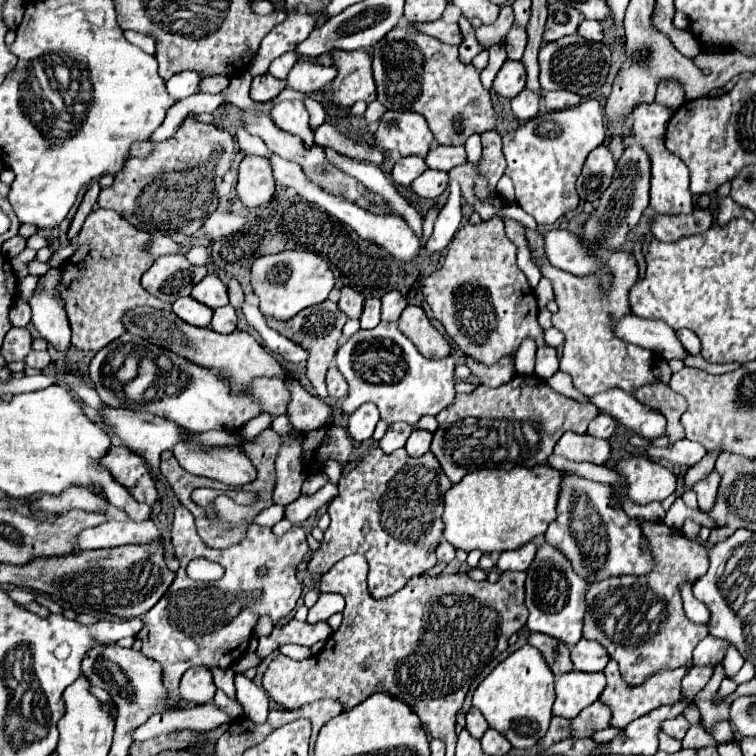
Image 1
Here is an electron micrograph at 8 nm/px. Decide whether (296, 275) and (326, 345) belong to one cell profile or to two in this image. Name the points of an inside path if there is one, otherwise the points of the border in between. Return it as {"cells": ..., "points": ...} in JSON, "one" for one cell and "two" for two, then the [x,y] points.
{"cells":"two","points":[[265,317],[280,321],[292,320],[292,317],[299,315],[304,309],[311,308],[311,306],[317,304],[323,304],[324,301],[329,300]]}

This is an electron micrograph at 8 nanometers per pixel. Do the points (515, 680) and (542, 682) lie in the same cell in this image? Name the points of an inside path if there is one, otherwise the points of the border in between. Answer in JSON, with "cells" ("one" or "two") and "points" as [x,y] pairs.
{"cells":"one","points":[[530,679]]}

